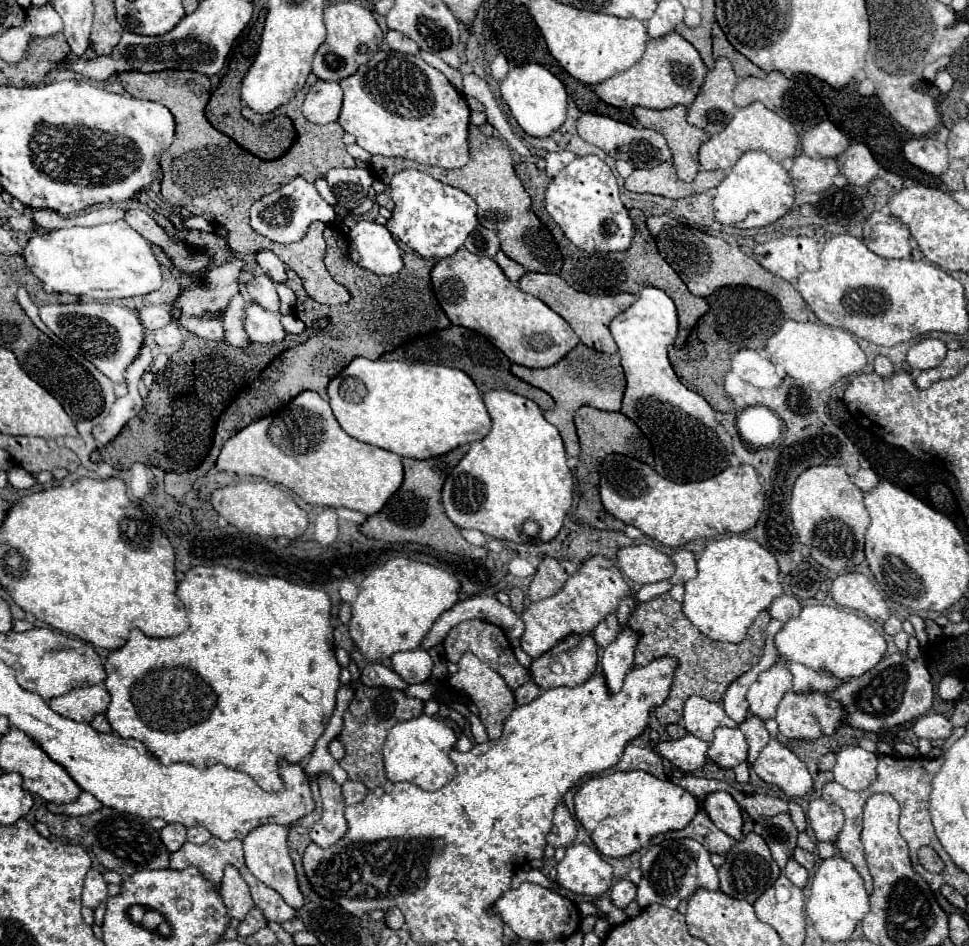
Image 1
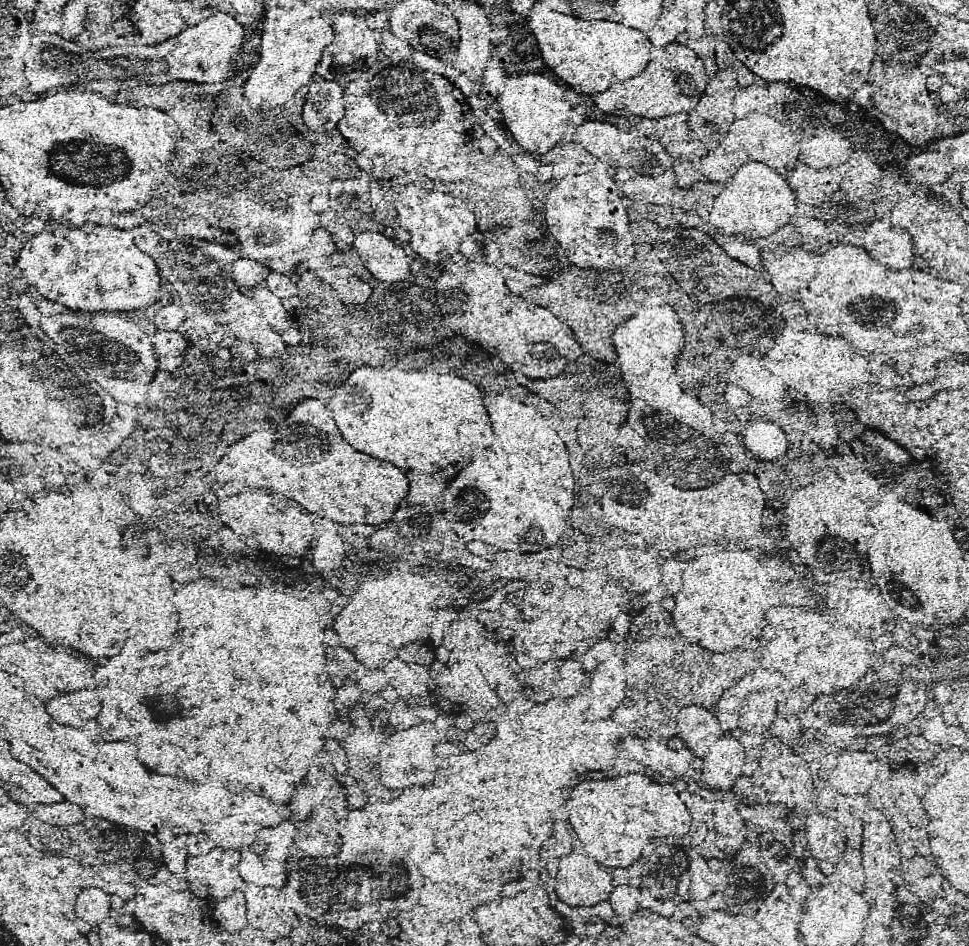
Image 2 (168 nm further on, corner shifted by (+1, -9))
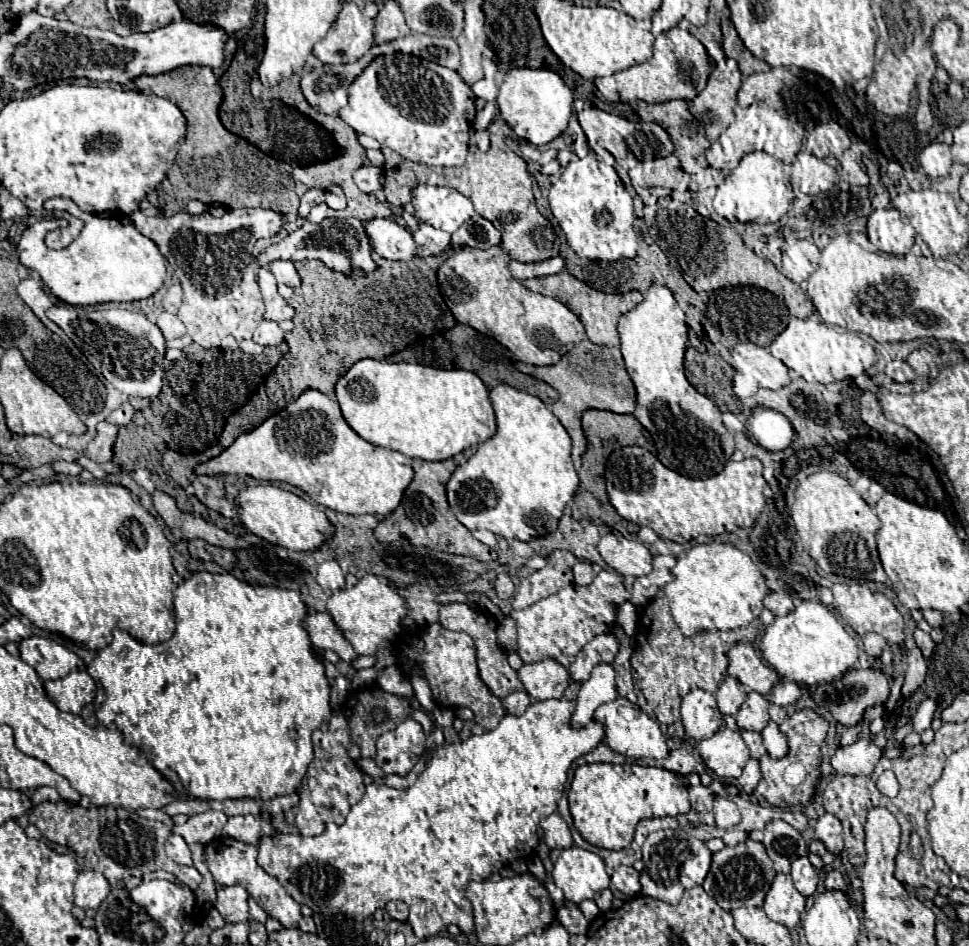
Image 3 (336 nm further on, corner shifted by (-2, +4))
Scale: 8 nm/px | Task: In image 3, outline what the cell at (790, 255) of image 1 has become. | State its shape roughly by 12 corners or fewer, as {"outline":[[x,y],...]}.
{"outline":[[798,240],[782,254],[782,274],[800,284],[820,250]]}

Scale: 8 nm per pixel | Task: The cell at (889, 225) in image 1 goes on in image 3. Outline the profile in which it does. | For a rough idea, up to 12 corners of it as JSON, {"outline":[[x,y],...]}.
{"outline":[[898,210],[868,216],[868,238],[878,250],[902,256],[916,230]]}

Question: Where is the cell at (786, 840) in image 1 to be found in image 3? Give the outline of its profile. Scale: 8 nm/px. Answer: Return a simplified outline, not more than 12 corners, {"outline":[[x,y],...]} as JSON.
{"outline":[[784,820],[766,824],[762,844],[774,870],[808,856],[802,834]]}

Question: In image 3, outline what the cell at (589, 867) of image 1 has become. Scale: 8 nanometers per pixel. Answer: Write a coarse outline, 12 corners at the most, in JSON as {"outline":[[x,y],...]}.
{"outline":[[562,850],[552,878],[574,904],[598,900],[610,884],[604,860]]}

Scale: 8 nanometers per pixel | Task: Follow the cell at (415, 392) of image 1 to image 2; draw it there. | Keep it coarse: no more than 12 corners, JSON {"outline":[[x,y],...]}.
{"outline":[[357,367],[331,395],[341,437],[431,471],[491,443],[477,389]]}

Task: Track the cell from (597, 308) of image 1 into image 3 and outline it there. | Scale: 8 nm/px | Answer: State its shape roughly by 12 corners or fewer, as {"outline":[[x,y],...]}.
{"outline":[[568,270],[530,278],[532,292],[556,298],[594,344],[618,346],[616,324],[642,294],[604,294]]}

